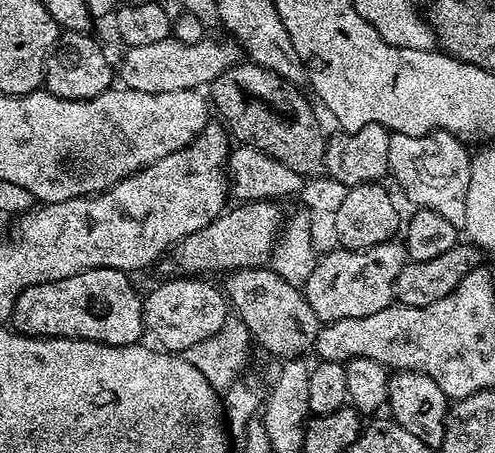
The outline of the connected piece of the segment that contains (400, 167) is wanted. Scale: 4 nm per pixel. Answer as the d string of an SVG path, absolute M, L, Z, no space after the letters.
M433 132L427 137L390 134L388 165L391 177L412 206L435 210L458 229L466 223L467 190L472 156L464 142L449 132Z

